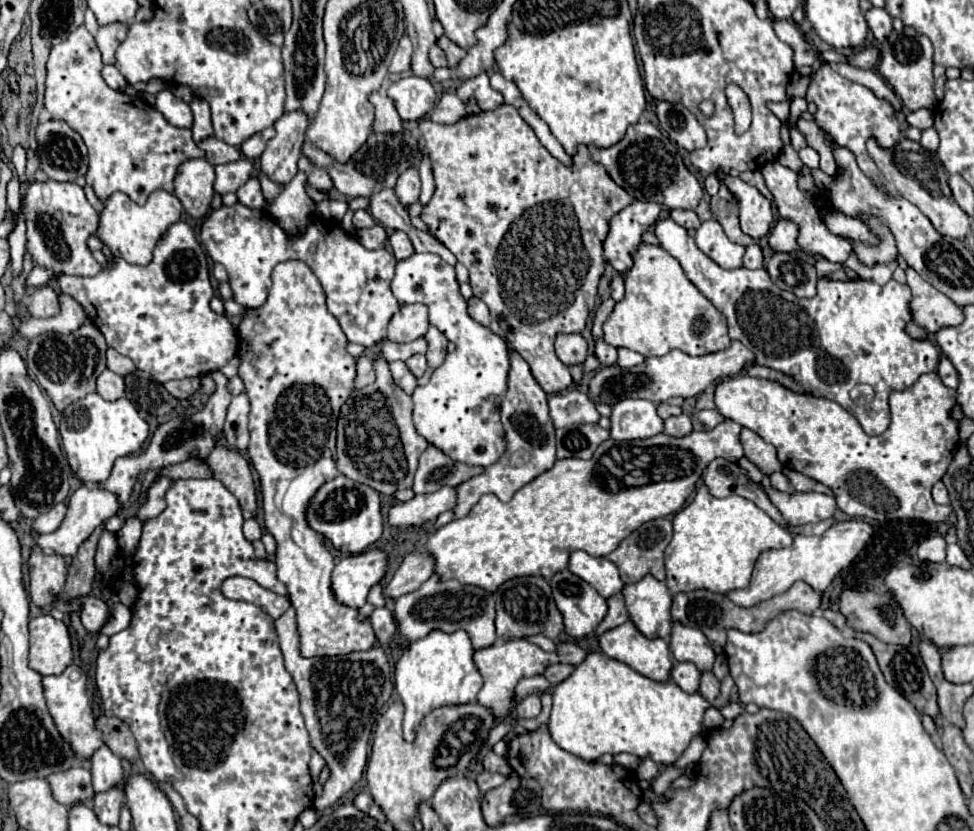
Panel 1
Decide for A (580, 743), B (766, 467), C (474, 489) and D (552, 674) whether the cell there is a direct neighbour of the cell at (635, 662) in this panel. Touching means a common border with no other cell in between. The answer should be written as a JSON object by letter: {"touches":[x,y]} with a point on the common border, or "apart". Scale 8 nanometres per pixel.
{"A":{"touches":[631,667]},"B":"apart","C":"apart","D":"apart"}

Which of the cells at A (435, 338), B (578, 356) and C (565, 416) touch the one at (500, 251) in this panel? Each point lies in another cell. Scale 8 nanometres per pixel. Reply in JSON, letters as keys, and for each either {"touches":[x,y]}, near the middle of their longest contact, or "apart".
{"A":"apart","B":{"touches":[554,346]},"C":{"touches":[561,391]}}

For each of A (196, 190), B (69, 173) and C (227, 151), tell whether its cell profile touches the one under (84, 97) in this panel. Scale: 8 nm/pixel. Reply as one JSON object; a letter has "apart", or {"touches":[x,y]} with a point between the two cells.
{"A":{"touches":[179,167]},"B":{"touches":[67,124]},"C":{"touches":[202,149]}}

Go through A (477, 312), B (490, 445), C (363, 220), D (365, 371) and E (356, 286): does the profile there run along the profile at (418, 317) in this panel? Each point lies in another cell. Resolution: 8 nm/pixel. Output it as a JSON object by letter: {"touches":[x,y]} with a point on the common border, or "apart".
{"A":"apart","B":{"touches":[423,304]},"C":"apart","D":"apart","E":{"touches":[389,320]}}

